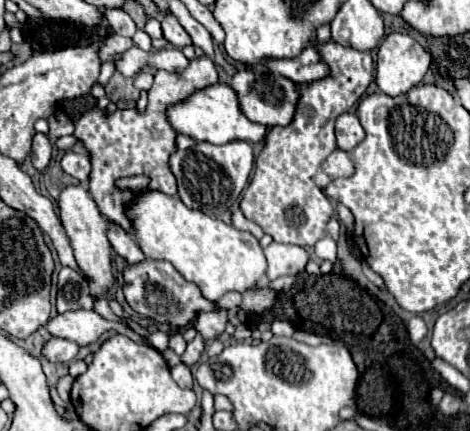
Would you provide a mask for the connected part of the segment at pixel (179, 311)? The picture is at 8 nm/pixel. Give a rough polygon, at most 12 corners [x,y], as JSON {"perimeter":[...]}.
{"perimeter":[[171,262],[125,266],[125,298],[155,322],[189,326],[199,312],[231,310],[227,292],[209,302]]}

